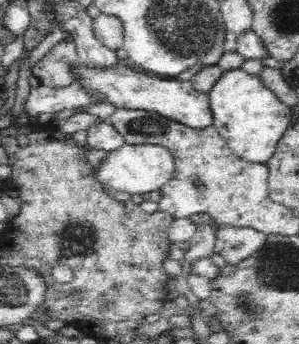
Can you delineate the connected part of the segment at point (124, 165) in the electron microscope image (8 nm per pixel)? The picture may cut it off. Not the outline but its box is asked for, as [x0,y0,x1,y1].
[94,144,174,195]

